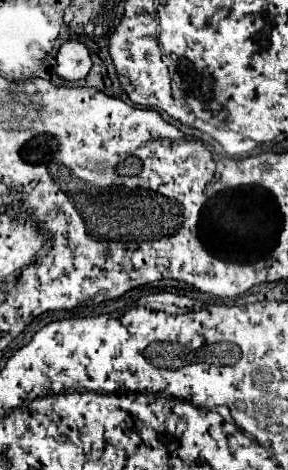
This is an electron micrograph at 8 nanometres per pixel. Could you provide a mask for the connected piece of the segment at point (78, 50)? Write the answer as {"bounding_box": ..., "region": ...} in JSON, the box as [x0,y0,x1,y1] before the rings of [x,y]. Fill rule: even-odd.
{"bounding_box":[56,40,92,80],"region":[[[68,40],[60,46],[56,72],[64,80],[80,80],[90,72],[90,68],[92,68],[92,60],[86,44],[78,40]]]}

